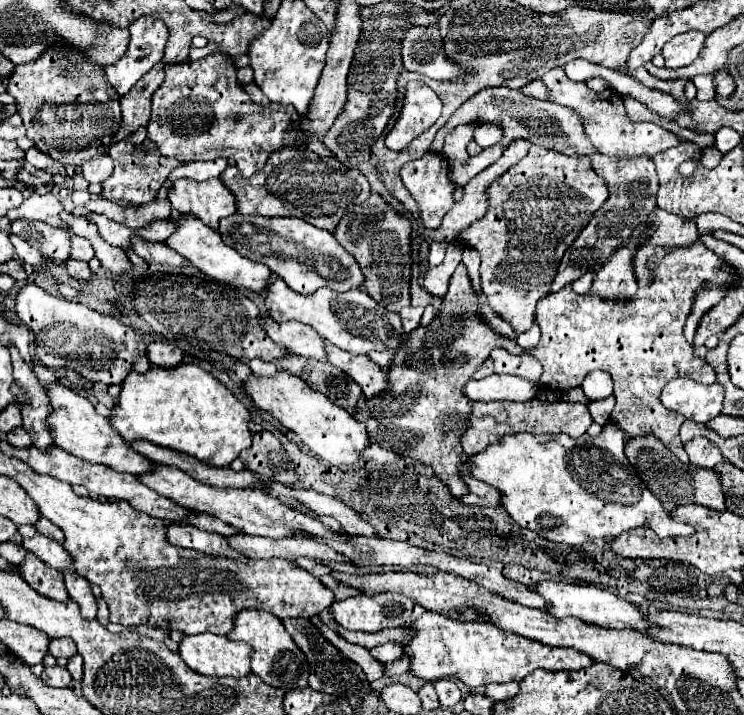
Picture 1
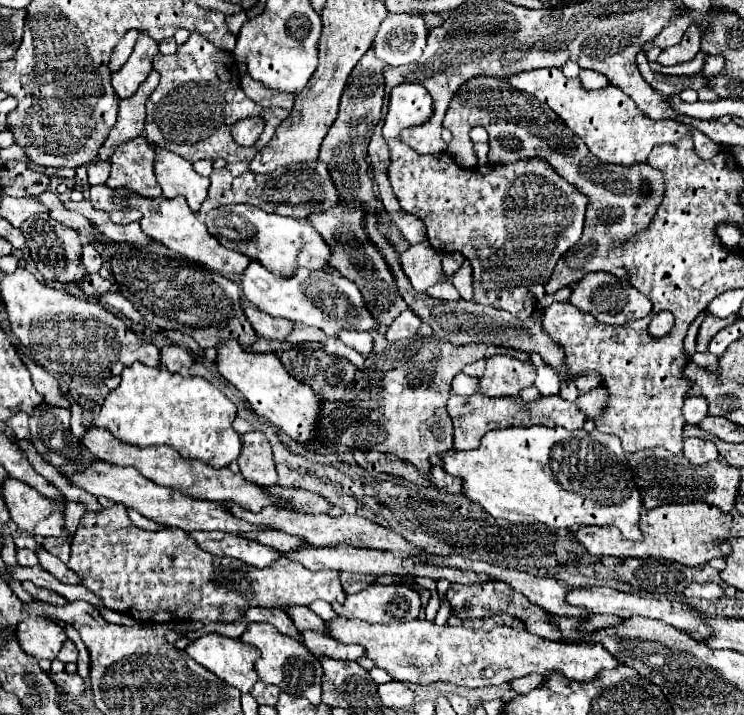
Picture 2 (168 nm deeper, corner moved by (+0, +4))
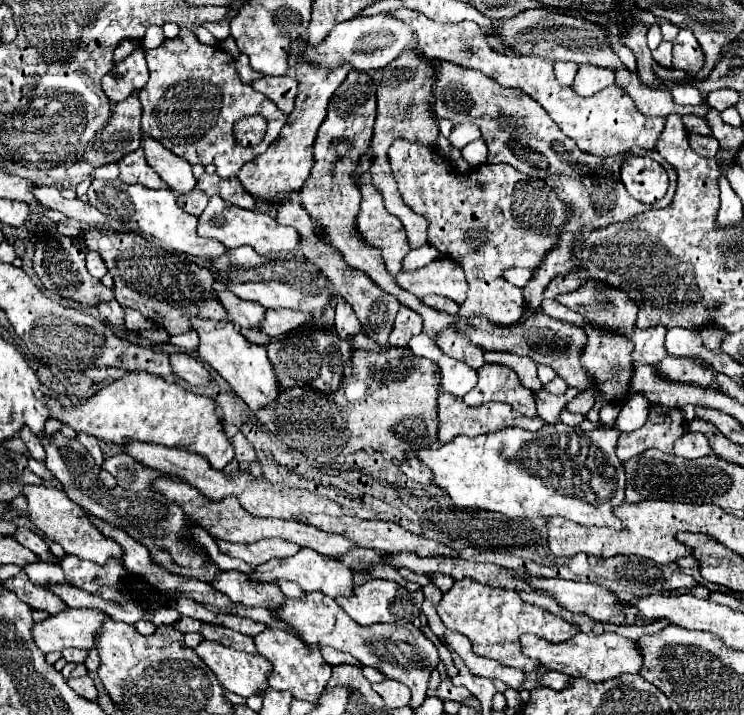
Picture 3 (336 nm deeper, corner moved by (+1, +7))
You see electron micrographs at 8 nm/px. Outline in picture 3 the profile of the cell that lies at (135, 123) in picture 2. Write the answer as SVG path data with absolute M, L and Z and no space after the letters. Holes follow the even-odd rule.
M138 94L134 96L128 96L126 100L118 102L112 110L112 118L110 118L110 124L106 124L106 128L94 138L92 146L84 152L84 156L80 158L80 162L74 162L70 168L68 168L68 174L70 176L90 176L92 170L96 166L102 166L102 164L110 164L110 162L118 162L122 156L126 156L128 152L134 152L136 148L142 146L142 128L140 128L140 114L142 114L142 104L138 100Z

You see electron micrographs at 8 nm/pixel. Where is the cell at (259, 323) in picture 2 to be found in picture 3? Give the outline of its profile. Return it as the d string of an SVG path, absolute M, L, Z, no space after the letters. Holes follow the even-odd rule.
M222 286L218 288L216 296L218 296L218 300L222 300L226 312L230 314L230 320L234 324L238 324L240 328L258 328L260 322L264 320L266 308L262 308L260 304L240 300L238 296L234 296L230 290L226 290Z

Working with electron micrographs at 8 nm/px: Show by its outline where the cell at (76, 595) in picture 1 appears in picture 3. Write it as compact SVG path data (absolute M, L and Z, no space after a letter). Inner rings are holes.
M18 528L18 530L16 530L16 540L18 540L22 546L30 548L42 562L54 564L54 556L52 556L48 544L44 542L44 538L42 538L40 534L32 532L30 528Z

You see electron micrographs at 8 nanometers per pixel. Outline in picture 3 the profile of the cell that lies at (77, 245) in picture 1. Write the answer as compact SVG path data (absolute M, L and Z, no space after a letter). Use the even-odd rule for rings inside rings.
M88 252L86 254L86 268L88 272L94 276L94 278L102 278L106 274L106 266L104 262L100 260L100 254L98 252Z

